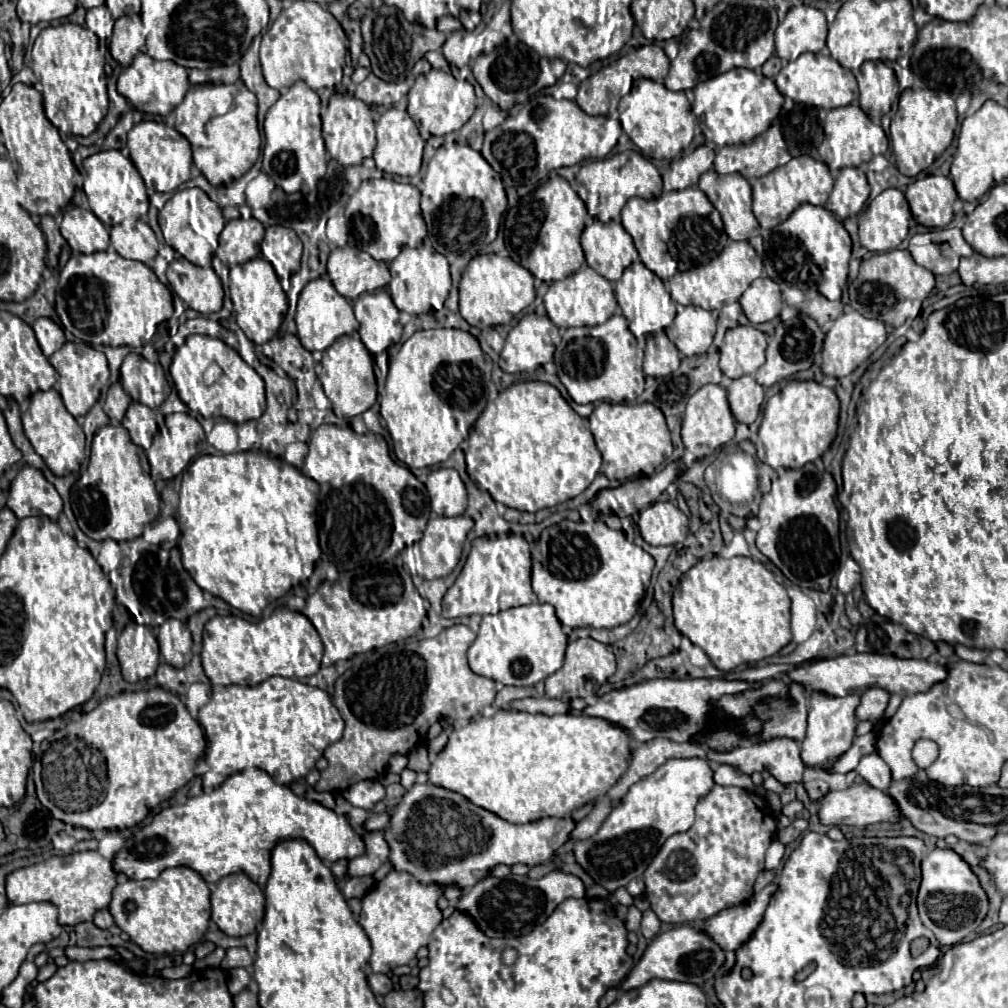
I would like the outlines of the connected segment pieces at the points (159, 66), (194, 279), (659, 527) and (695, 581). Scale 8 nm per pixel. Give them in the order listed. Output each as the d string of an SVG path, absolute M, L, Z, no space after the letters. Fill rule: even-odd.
M139 52L135 56L135 60L131 62L131 66L127 66L123 70L123 74L119 76L117 82L117 90L119 94L123 94L139 112L143 114L153 114L153 116L167 116L185 96L185 92L189 90L189 80L187 80L187 68L165 60L153 60L151 56Z
M177 256L169 264L169 284L189 308L201 314L219 312L223 306L223 286L211 266L201 268Z
M655 502L641 510L637 526L651 546L671 546L689 534L689 518L671 502Z
M713 556L709 560L699 560L683 576L673 592L673 616L675 628L687 636L695 646L703 648L709 660L721 670L731 672L739 666L755 664L763 658L777 654L785 644L791 642L791 612L789 612L787 590L775 580L775 576L761 564L745 556L721 558Z

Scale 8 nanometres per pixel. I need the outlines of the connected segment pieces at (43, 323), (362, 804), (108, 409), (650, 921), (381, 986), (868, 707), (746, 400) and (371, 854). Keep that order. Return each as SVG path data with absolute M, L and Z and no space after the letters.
M37 318L33 322L33 330L45 356L51 356L55 350L59 350L65 344L63 328L55 324L51 318Z
M377 780L357 782L349 790L343 792L343 798L351 806L357 806L357 808L363 808L363 810L373 810L375 804L385 798L385 788Z
M113 384L107 392L107 398L105 398L105 404L103 404L103 410L105 414L111 418L111 420L119 420L125 416L125 410L129 406L131 398L123 392L121 384Z
M645 910L645 912L643 912L643 920L641 920L641 934L643 934L647 940L651 940L653 936L657 936L659 928L661 928L661 922L659 922L657 914L655 914L653 910Z
M369 974L369 986L375 996L385 996L393 990L393 982L387 974Z
M869 688L861 694L861 702L855 710L855 718L857 720L869 720L869 722L877 722L889 702L889 694L885 690L877 690L877 688Z
M741 376L727 388L727 400L737 422L755 422L763 402L763 388L753 376Z
M379 830L365 834L363 842L365 852L349 862L349 876L371 876L389 856L389 846Z

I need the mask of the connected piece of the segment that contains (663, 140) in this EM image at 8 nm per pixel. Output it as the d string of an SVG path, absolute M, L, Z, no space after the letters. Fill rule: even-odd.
M639 78L631 92L619 102L619 120L625 134L633 140L635 146L639 146L645 158L661 160L677 158L691 144L697 118L691 112L691 104L685 92L671 92L659 82Z

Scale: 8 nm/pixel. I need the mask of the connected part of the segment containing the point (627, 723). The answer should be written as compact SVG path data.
M655 678L645 680L635 686L621 690L611 690L601 696L597 704L585 706L583 714L605 718L613 724L619 724L629 730L637 742L651 742L653 738L669 738L673 742L689 742L697 732L703 732L707 724L707 714L711 712L711 700L721 698L723 694L739 694L759 684L747 684L741 680L721 680L721 678L695 678L695 680L673 680L673 678Z

